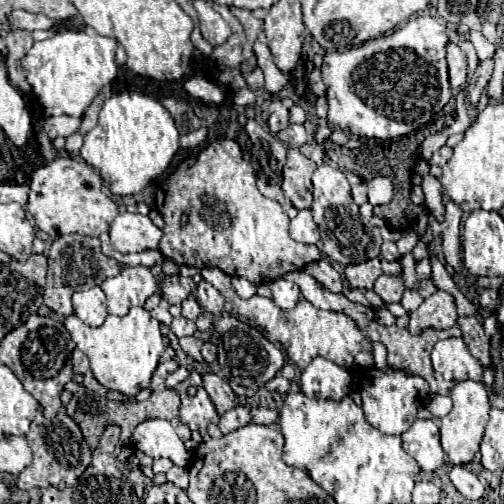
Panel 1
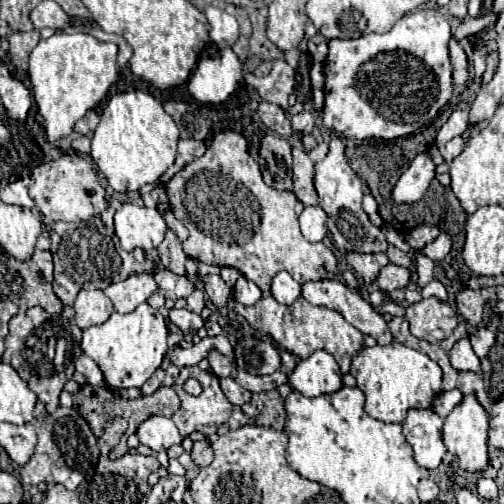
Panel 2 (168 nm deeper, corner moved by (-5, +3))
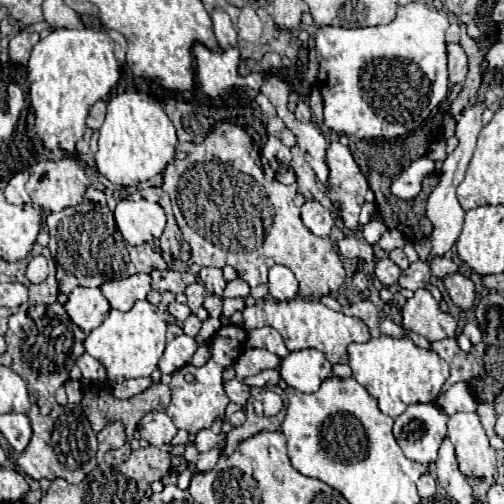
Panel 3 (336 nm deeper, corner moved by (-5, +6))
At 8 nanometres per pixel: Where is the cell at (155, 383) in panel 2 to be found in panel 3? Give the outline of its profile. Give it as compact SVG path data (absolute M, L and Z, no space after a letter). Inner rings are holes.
M145 376L145 378L137 378L137 380L125 380L125 382L119 382L119 384L113 384L111 386L111 394L115 394L117 398L131 398L131 396L137 396L141 394L143 390L147 390L149 386L153 384L151 376Z

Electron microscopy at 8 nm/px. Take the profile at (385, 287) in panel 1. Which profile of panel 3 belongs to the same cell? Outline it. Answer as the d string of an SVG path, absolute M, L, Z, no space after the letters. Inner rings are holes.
M381 258L381 260L377 260L377 264L375 264L375 276L379 278L379 282L381 282L383 286L391 288L391 286L397 284L397 280L399 280L399 276L401 276L401 268L399 268L395 262L391 262L389 258Z

